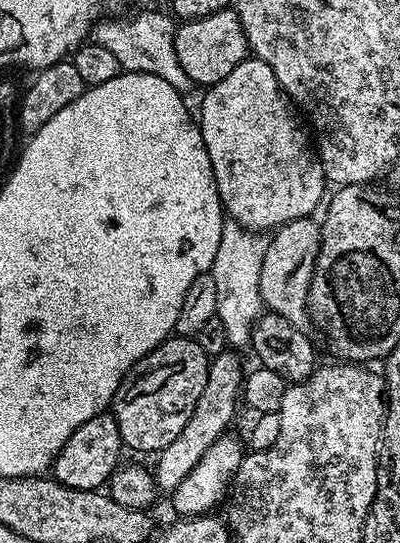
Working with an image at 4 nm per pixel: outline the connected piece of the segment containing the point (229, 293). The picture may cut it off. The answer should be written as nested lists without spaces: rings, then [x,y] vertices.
[[[230,220],[221,228],[221,244],[217,244],[217,256],[213,260],[210,274],[217,284],[217,312],[215,316],[225,324],[227,345],[244,348],[251,345],[251,333],[255,321],[264,313],[261,300],[261,264],[265,261],[268,239],[262,233],[247,230]]]

